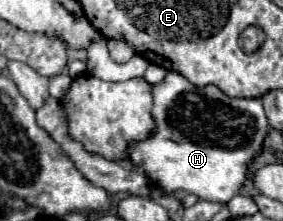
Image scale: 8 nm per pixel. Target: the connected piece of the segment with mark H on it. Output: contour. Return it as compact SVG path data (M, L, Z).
M169 71L165 81L161 81L161 85L153 85L151 91L151 117L155 121L155 129L147 139L129 143L129 163L141 167L145 175L167 193L195 193L199 199L205 201L227 203L233 195L239 193L245 181L247 161L259 153L261 141L267 135L267 117L261 99L231 99L213 85L209 85L207 93L207 89L191 85L175 71Z

